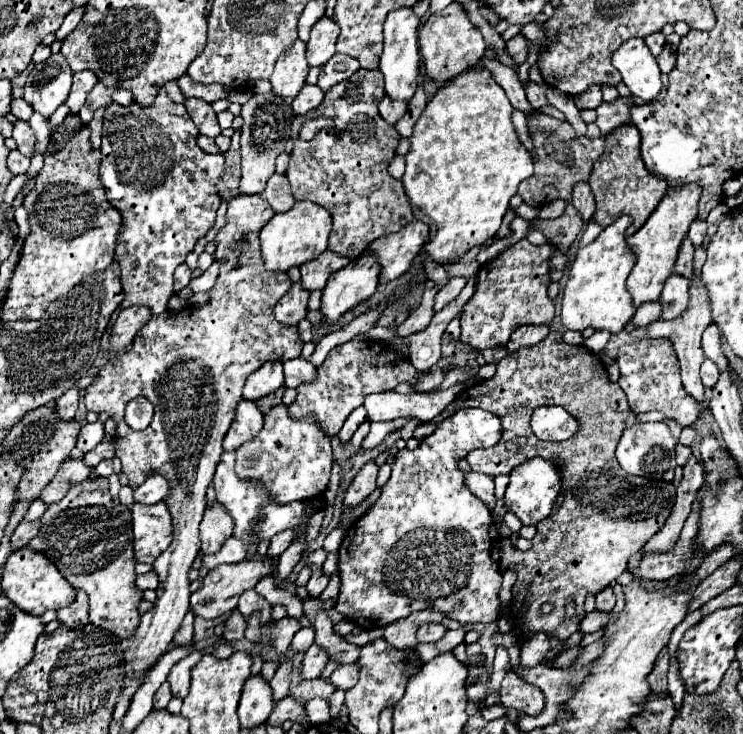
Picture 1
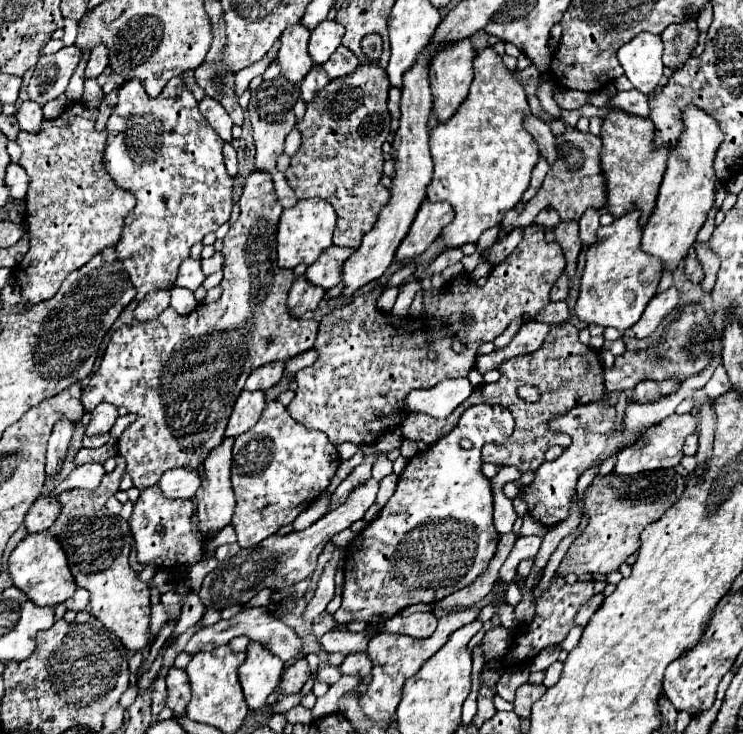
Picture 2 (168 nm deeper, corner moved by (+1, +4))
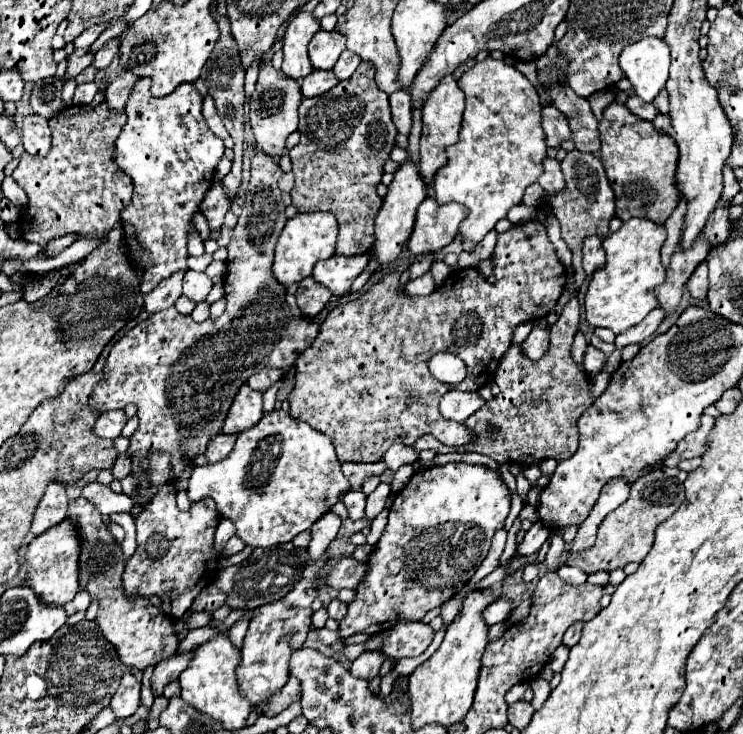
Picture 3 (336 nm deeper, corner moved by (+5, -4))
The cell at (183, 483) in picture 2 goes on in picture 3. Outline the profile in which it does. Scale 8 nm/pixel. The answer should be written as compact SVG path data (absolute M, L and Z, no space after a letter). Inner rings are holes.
M282 409L264 415L258 425L240 433L232 453L224 461L194 467L188 481L188 499L200 501L200 497L212 497L220 515L234 521L236 535L250 547L272 547L292 541L298 533L310 529L348 491L350 483L340 471L340 461L330 437L312 429L308 423L294 421Z

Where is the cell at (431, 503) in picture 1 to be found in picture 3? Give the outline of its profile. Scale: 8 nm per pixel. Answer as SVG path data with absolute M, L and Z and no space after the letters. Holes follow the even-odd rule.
M446 463L414 473L408 487L404 487L390 507L390 519L378 547L368 561L368 573L356 591L356 599L348 605L348 615L340 623L340 637L346 639L356 633L378 635L384 629L394 627L398 621L422 621L422 617L434 607L446 603L456 595L474 575L478 561L488 555L496 529L504 527L510 513L512 493L502 477L484 465Z

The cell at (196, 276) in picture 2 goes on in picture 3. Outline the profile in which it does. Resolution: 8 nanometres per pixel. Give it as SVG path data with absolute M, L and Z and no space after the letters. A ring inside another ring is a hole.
M188 271L184 275L184 295L194 301L204 301L212 289L212 279L206 273Z

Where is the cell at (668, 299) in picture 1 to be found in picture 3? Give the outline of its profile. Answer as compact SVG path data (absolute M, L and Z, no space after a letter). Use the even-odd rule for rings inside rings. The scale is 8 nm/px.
M656 307L652 313L648 313L648 317L640 323L640 325L634 325L632 329L616 335L616 341L614 341L614 353L610 355L610 371L616 371L618 365L620 365L620 353L626 345L632 345L632 343L644 343L656 329L658 325L662 323L664 319L664 311L660 307Z

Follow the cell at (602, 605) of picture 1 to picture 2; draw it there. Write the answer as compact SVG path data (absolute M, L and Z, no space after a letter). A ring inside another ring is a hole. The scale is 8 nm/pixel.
M596 593L596 595L594 595L578 613L576 613L576 625L586 625L588 619L600 609L602 601L604 601L604 595L602 595L602 593Z

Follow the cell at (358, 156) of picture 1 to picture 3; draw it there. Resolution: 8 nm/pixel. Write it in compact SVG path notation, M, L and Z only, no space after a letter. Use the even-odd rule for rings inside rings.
M372 63L356 69L356 73L340 81L334 89L324 95L304 99L300 105L300 143L290 149L292 173L296 175L296 185L292 189L292 205L298 211L330 211L336 215L339 231L336 254L360 255L368 253L374 245L374 219L380 211L382 197L376 193L376 185L382 181L384 163L390 159L390 151L396 145L396 127L392 123L388 95L382 93L374 83Z

